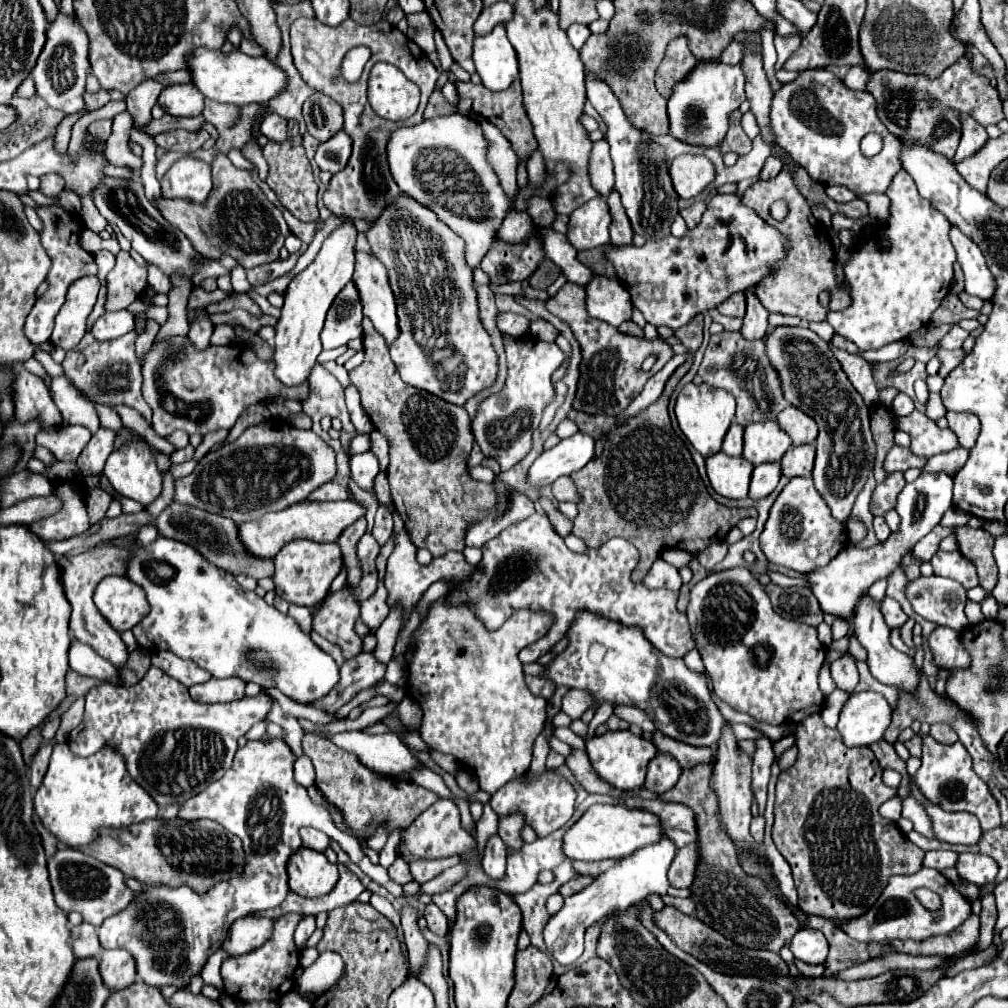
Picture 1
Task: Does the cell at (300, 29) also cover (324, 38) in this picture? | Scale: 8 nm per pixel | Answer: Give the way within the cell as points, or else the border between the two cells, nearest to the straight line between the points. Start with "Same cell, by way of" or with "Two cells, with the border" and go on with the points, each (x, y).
Same cell, by way of (311, 35)

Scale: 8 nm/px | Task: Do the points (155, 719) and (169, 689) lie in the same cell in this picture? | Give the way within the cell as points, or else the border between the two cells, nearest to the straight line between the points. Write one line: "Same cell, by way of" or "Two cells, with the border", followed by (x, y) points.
Same cell, by way of (167, 714), (167, 695)

